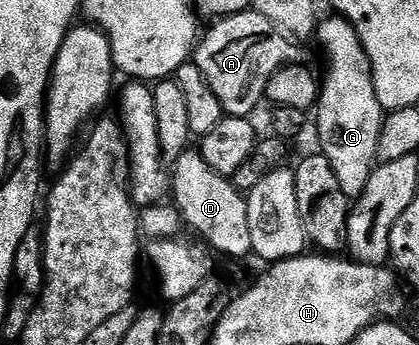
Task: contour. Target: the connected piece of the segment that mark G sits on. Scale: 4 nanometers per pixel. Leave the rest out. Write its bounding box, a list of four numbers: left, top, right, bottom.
[317,17,385,201]

